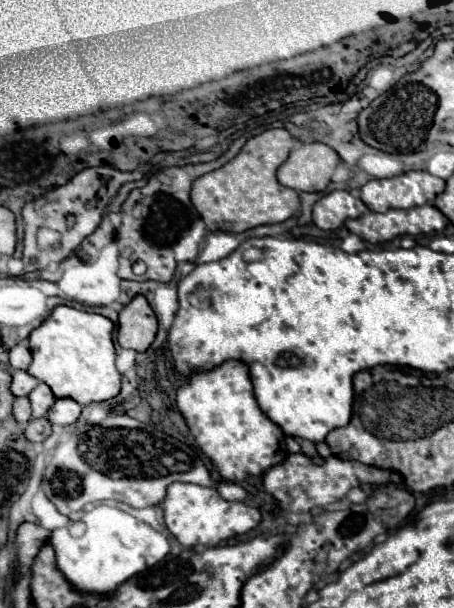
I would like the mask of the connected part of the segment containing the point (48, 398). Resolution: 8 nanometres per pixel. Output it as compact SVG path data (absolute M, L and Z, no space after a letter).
M40 383L40 385L28 395L28 399L30 399L30 405L32 405L32 417L46 417L48 409L50 409L50 407L54 405L54 401L56 401L52 389L50 389L48 385L44 385L44 383Z

